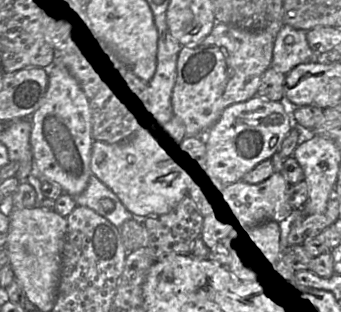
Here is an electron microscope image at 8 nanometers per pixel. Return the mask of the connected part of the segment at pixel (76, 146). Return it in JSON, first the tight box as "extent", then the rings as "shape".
{"extent":[31,66,93,197],"shape":[[[62,66],[48,69],[47,91],[41,106],[31,115],[32,175],[57,184],[71,197],[82,193],[92,176],[90,170],[93,144],[92,117],[88,99]]]}

